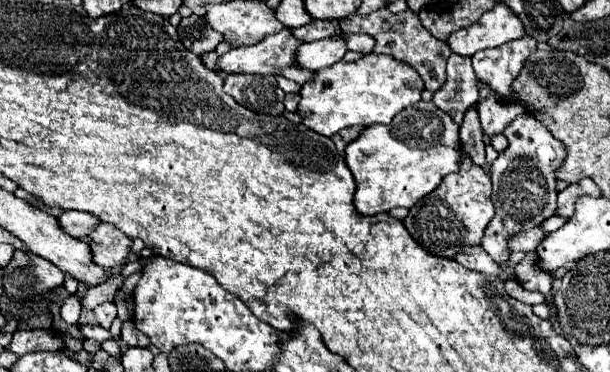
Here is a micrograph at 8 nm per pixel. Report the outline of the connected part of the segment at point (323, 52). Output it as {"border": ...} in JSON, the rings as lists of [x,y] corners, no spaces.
{"border":[[[338,31],[326,39],[304,43],[298,51],[298,65],[318,71],[340,61],[346,55],[346,51],[346,37],[342,35],[342,31]]]}

